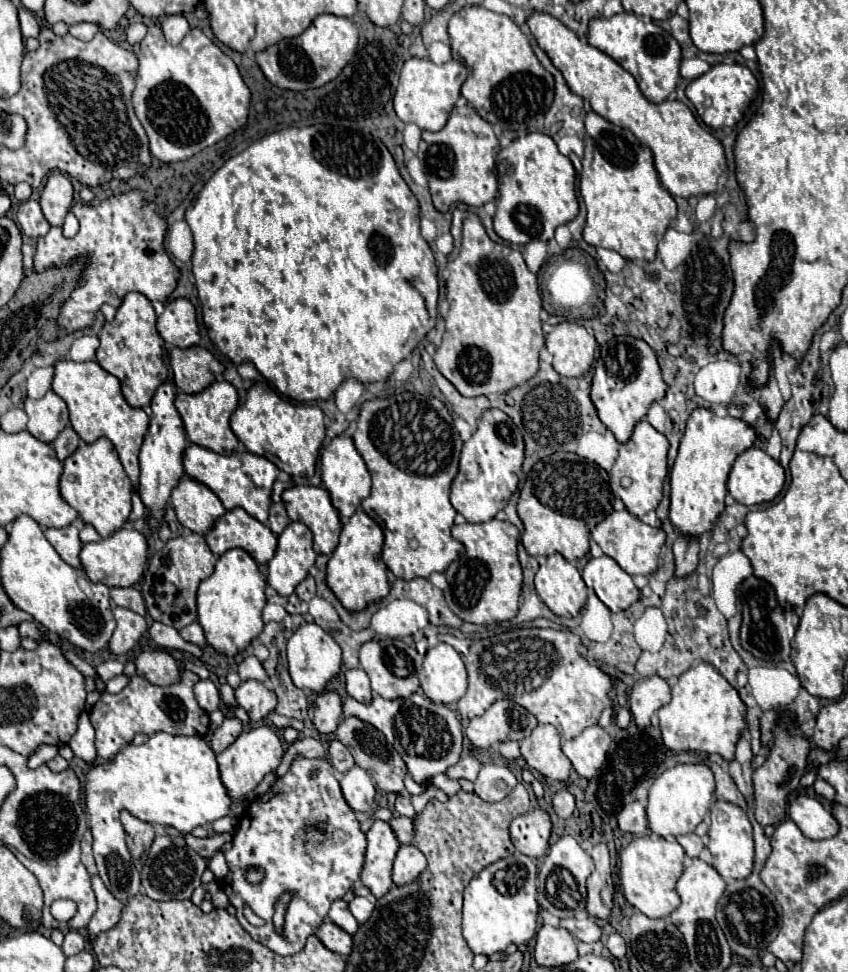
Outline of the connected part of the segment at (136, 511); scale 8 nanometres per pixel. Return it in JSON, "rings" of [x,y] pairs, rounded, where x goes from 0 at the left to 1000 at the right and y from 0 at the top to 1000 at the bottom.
{"rings":[[[158,508],[156,510],[156,529],[153,529],[153,533],[151,533],[151,537],[160,537],[163,533],[170,533],[172,531],[172,521],[167,519],[167,514],[165,514],[165,510],[163,508]]]}

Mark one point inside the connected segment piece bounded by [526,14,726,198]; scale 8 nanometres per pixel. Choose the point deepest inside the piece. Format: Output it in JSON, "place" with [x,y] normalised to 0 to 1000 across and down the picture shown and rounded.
{"place":[813,165]}

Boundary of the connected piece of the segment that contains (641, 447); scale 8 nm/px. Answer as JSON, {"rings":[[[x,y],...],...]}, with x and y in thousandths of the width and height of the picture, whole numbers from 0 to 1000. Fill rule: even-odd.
{"rings":[[[755,432],[748,438],[748,444],[741,455],[731,457],[731,469],[724,475],[722,481],[722,504],[733,516],[738,519],[741,527],[757,533],[762,527],[774,525],[774,521],[781,514],[781,500],[788,490],[788,477],[785,477],[785,467],[788,467],[788,453],[783,447],[778,447],[774,440],[769,440],[762,432]],[[731,490],[743,490],[745,498],[741,502],[731,500]]]}

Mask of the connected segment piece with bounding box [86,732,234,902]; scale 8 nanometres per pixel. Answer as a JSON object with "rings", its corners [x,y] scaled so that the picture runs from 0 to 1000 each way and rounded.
{"rings":[[[184,753],[165,767],[151,765],[132,784],[113,786],[101,798],[101,835],[111,860],[116,901],[142,928],[149,928],[165,916],[165,897],[158,893],[142,846],[142,833],[151,831],[156,837],[163,835],[163,825],[158,823],[170,823],[170,844],[189,840],[191,848],[205,850],[212,856],[226,856],[231,850],[243,850],[269,840],[271,827],[276,825],[259,802],[255,776],[233,757]]]}

